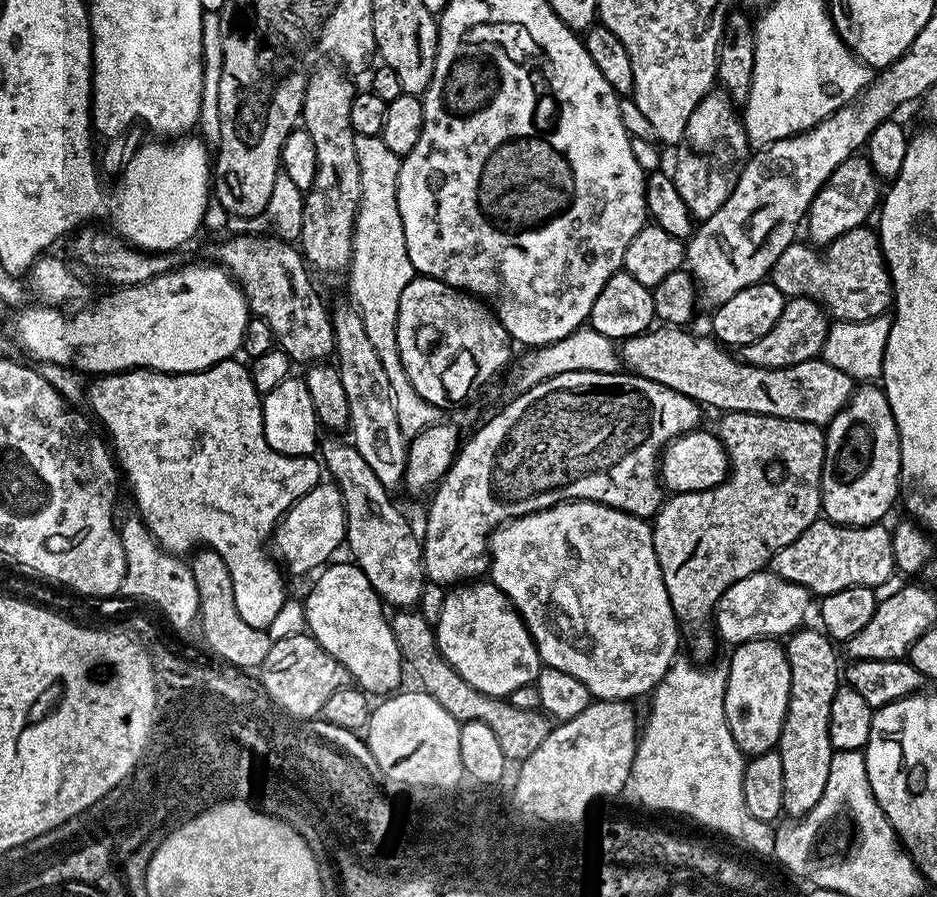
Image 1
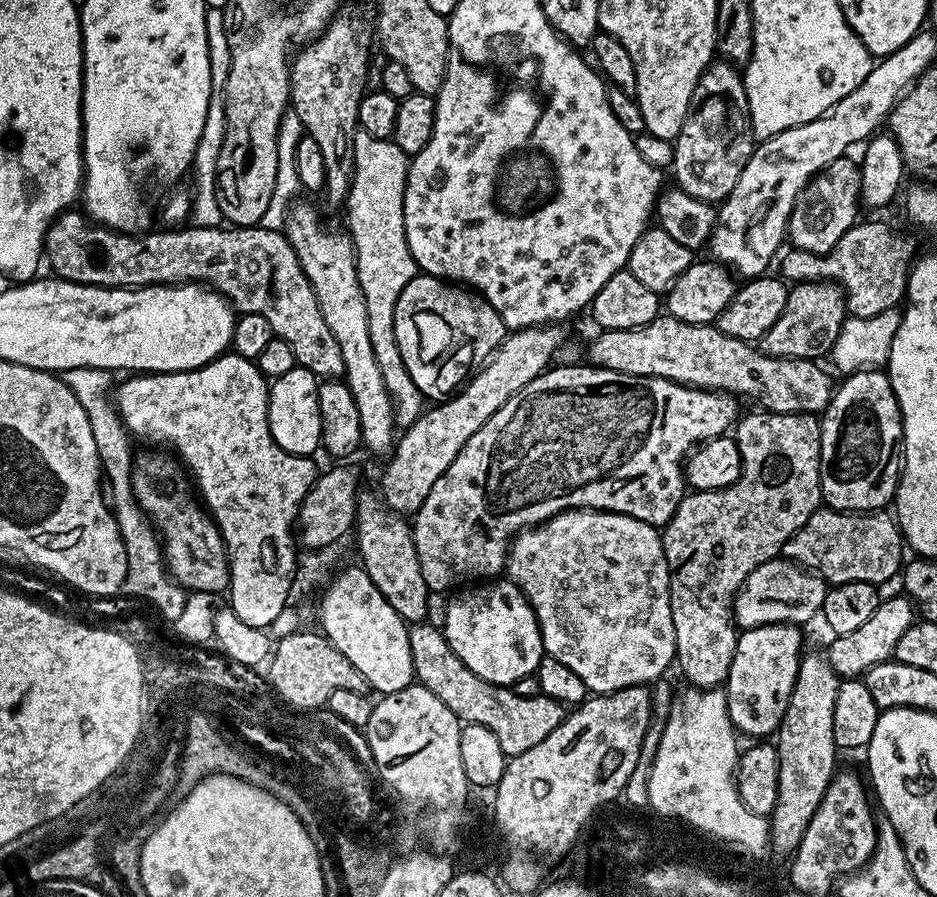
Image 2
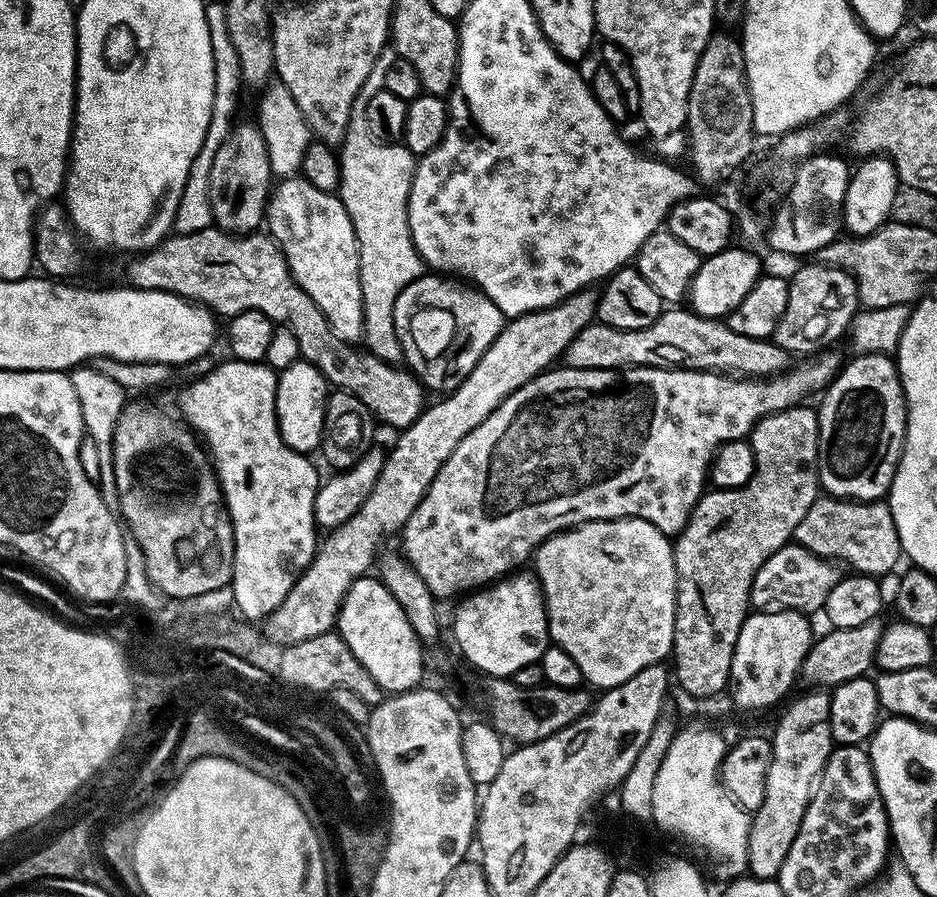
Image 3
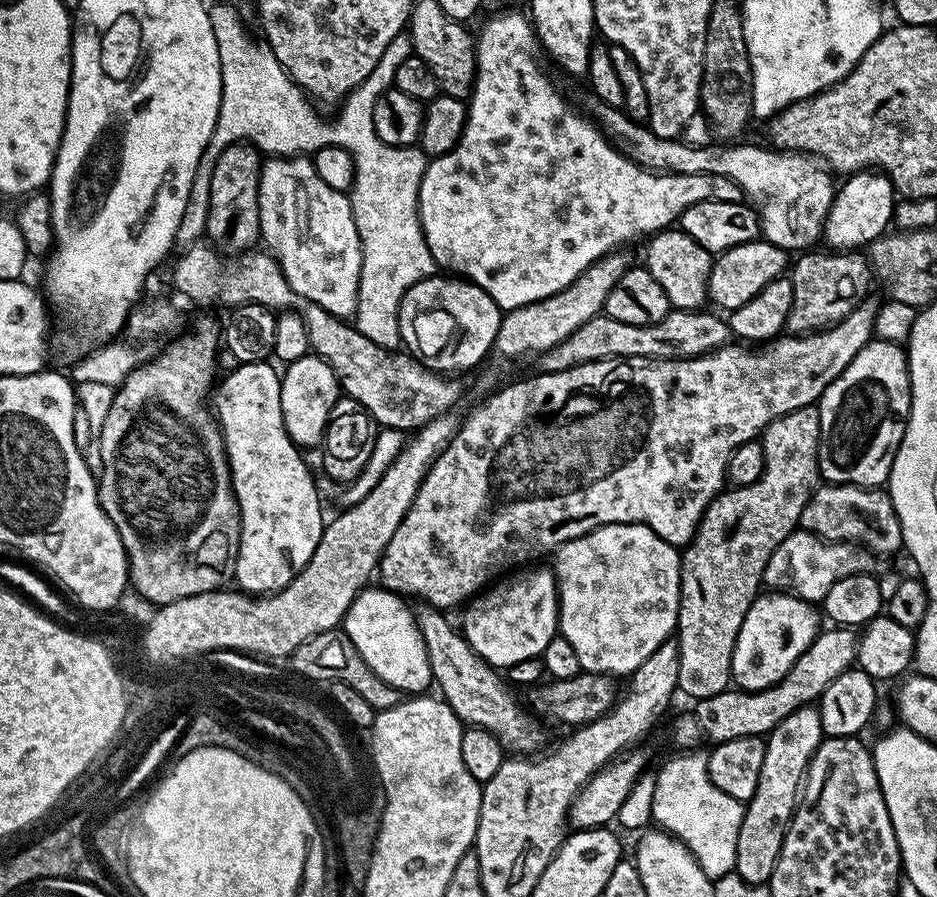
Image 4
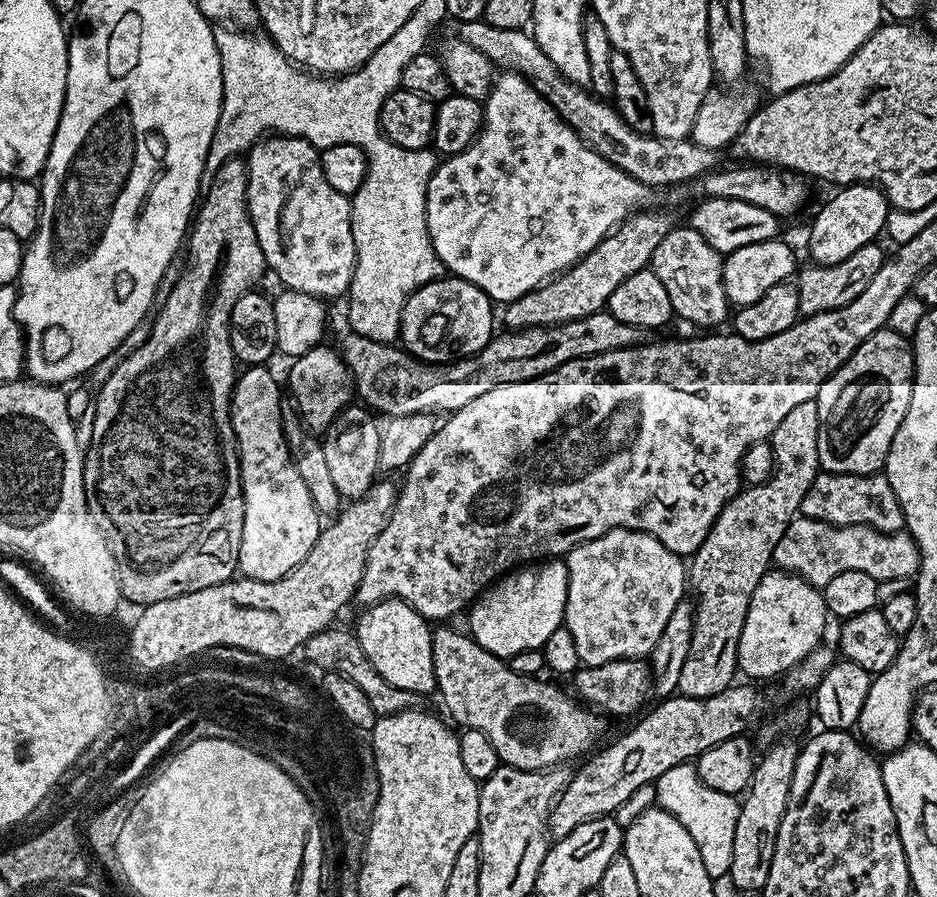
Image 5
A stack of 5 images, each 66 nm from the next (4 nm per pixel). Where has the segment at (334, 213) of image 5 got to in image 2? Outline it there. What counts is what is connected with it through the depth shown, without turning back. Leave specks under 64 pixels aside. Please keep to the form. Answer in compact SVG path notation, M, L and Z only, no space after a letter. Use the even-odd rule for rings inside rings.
M296 204L288 212L283 231L296 252L298 262L318 298L322 318L342 350L343 379L358 402L358 416L362 418L363 447L372 452L391 453L398 439L398 425L394 415L394 401L388 393L386 378L374 358L374 346L370 346L370 322L366 322L366 302L362 286L358 282L356 250L347 231L324 232L320 212L312 204Z

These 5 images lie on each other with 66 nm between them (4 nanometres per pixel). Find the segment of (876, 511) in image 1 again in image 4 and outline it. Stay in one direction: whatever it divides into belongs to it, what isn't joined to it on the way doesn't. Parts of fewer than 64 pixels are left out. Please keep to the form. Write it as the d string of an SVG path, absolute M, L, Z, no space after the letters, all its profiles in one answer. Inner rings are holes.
M873 338L824 388L818 407L820 410L820 444L816 457L820 475L830 484L849 484L863 488L880 488L887 485L890 466L894 454L904 437L904 427L908 425L908 411L912 409L912 383L908 377L908 353L899 343Z

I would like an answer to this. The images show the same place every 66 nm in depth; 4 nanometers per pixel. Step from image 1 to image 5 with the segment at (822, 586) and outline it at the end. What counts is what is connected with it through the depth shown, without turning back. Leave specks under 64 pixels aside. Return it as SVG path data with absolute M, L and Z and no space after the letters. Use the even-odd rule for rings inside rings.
M821 470L814 482L810 482L810 490L806 490L802 498L799 515L824 520L839 528L864 524L879 532L905 531L898 494L894 494L894 486L890 486L888 477L883 474L834 474Z

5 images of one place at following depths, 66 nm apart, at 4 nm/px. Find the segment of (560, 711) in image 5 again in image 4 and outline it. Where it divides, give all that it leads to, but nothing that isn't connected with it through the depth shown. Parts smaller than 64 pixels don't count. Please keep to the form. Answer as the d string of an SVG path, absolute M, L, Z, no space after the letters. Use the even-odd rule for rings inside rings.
M423 602L417 605L414 608L416 625L422 634L422 642L426 642L432 678L435 687L440 687L439 695L444 703L454 710L454 714L465 725L490 730L490 734L500 739L504 749L512 751L513 748L516 751L513 753L516 754L539 753L545 747L545 725L521 701L521 705L516 701L516 696L512 693L515 691L505 683L501 673L486 663L457 629L455 632L448 625L448 620L444 617L447 615L441 609Z

